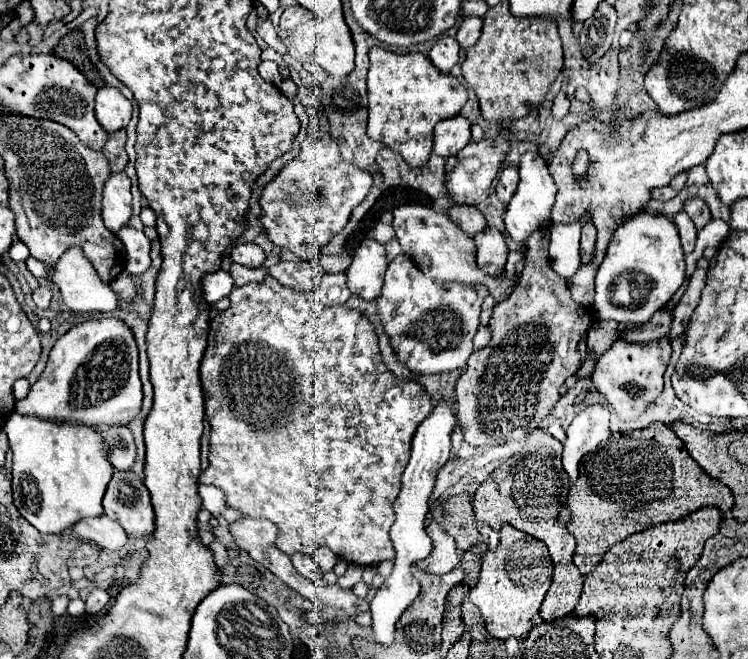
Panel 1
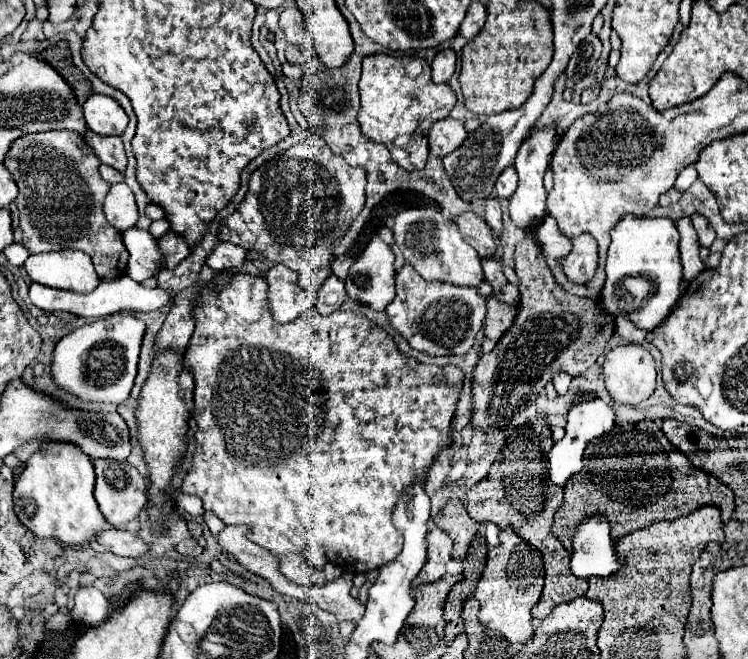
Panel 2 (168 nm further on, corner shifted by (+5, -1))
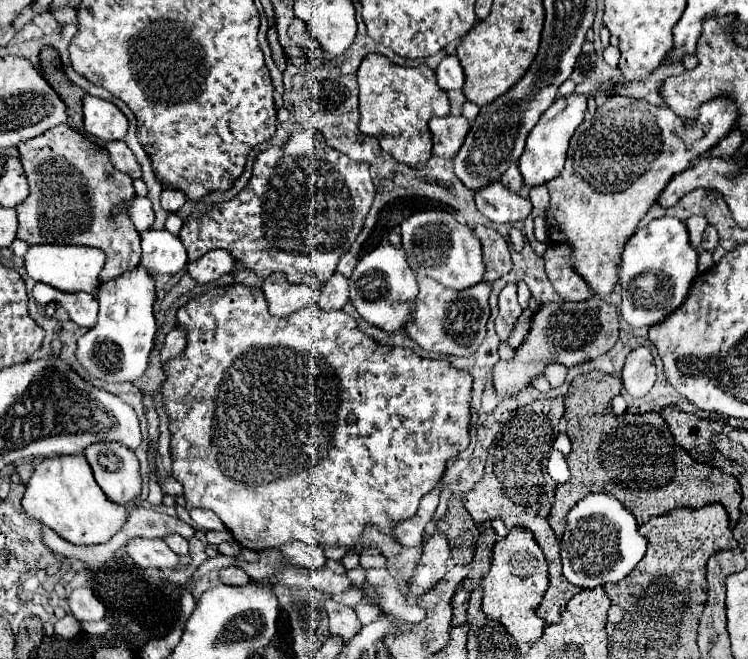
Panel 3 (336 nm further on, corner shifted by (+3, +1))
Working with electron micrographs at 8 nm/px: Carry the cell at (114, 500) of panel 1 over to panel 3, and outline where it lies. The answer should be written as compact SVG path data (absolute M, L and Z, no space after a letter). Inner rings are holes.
M98 441L84 449L102 491L120 505L130 507L140 495L140 467L136 455L116 441Z

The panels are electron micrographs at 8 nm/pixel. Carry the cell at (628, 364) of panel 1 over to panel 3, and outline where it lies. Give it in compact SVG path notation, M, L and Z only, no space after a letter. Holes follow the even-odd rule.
M638 347L626 357L622 379L624 379L626 391L632 397L644 397L654 387L656 367L648 347Z

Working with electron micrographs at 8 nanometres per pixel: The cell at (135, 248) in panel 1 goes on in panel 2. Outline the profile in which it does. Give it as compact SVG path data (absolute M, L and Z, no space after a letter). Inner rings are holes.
M136 227L122 231L122 237L130 253L126 273L138 283L154 277L160 271L160 251L156 249L156 239L148 231Z

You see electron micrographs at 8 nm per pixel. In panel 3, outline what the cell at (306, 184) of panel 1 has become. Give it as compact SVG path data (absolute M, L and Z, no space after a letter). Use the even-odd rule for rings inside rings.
M298 131L286 143L258 153L248 185L230 201L216 203L200 219L188 217L178 237L182 239L190 261L196 261L210 249L226 249L236 263L246 271L256 273L260 279L268 279L272 273L280 271L288 283L304 283L318 289L324 279L330 279L340 257L362 231L374 195L376 189L370 179L368 163L356 163L344 153L334 151L328 145L324 147L318 133ZM286 217L290 223L290 241L286 241Z

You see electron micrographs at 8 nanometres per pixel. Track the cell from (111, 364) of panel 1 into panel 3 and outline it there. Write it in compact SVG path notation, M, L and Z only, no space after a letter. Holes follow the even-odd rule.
M142 267L122 273L114 281L106 281L98 289L100 313L96 325L84 333L78 341L76 357L84 369L104 381L136 381L144 375L148 367L148 355L154 347L156 337L156 319L154 319L154 277Z

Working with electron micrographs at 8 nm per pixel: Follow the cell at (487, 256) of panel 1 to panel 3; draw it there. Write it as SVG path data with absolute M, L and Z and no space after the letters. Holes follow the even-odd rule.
M514 283L506 285L500 291L498 307L500 307L500 313L496 317L496 333L498 333L500 341L508 345L508 339L510 339L510 333L514 329L514 323L522 313L522 309L518 305L518 299L516 299L516 285Z

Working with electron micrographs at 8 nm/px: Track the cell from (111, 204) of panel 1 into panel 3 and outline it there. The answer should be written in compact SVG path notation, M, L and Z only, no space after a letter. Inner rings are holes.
M136 197L134 203L130 203L130 217L132 217L138 233L150 231L152 225L154 225L154 221L156 221L156 215L154 215L154 209L152 209L150 199Z

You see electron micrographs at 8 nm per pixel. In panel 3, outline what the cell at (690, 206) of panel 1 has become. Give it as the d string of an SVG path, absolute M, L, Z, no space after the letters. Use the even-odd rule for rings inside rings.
M708 225L706 227L706 231L704 231L704 239L702 239L702 245L700 245L700 249L704 249L704 251L714 251L716 249L716 245L718 245L718 231L716 231L716 227L712 227L712 225Z

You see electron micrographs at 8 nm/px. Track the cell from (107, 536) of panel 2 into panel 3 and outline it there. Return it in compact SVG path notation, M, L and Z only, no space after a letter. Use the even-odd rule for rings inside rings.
M132 539L126 545L128 557L134 559L140 567L156 567L156 569L174 569L180 563L180 555L176 555L162 539Z

